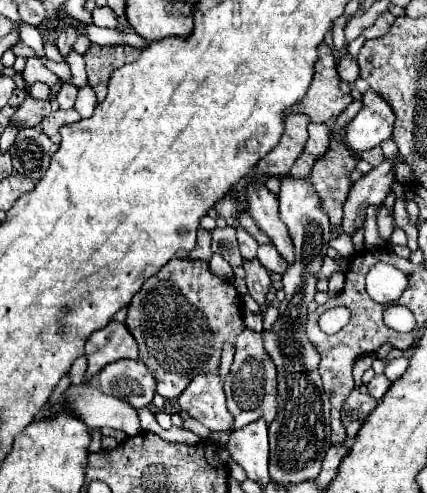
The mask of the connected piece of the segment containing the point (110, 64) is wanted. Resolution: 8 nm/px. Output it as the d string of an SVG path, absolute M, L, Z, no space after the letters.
M90 45L90 49L84 55L86 71L88 71L88 85L96 91L98 103L106 97L108 81L114 73L114 69L132 63L140 57L140 49L130 45Z

